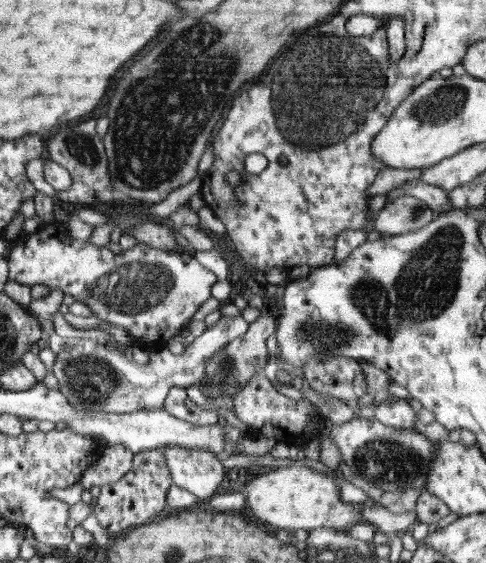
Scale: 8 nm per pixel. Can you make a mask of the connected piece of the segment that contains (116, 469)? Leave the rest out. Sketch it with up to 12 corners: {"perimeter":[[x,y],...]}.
{"perimeter":[[118,444],[104,448],[84,471],[84,490],[118,482],[134,454]]}

